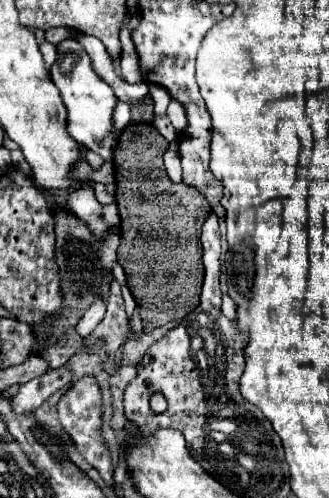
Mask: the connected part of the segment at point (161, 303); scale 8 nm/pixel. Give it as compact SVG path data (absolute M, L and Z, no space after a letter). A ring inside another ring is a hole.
M131 122L119 136L119 144L113 154L115 180L117 180L117 206L121 214L121 246L119 264L127 274L127 286L135 302L141 308L141 318L145 328L157 328L171 320L183 320L199 304L201 284L203 284L203 248L201 248L201 226L211 210L209 202L193 188L183 182L175 184L169 180L163 168L163 150L167 140L153 128L153 124Z

